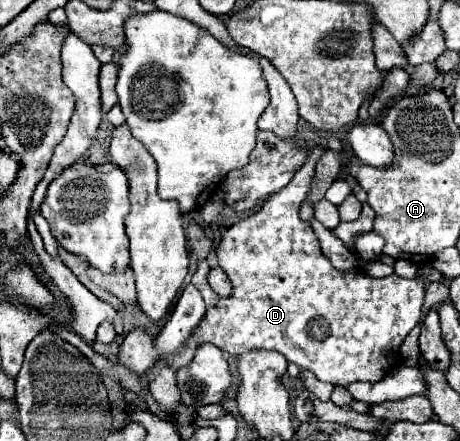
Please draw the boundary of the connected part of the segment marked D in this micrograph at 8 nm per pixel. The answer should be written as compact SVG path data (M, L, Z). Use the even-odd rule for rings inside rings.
M315 147L309 159L305 161L305 165L295 173L295 191L283 189L271 195L255 215L241 219L239 223L235 223L233 227L221 233L217 259L219 259L219 267L223 267L223 271L233 283L233 293L227 299L221 299L215 291L201 291L207 311L205 317L201 319L203 323L199 323L193 335L187 339L185 349L177 355L165 355L157 351L155 339L143 327L135 327L127 333L125 343L121 345L119 363L127 365L137 375L143 375L153 361L165 359L177 371L193 359L195 347L199 347L205 341L213 343L215 347L231 355L241 355L253 349L277 351L285 355L289 363L295 363L301 369L309 369L311 373L315 373L319 381L331 385L349 385L355 381L377 383L391 369L403 363L399 355L399 347L407 337L407 333L421 321L425 285L417 277L403 279L393 273L389 277L375 279L369 277L363 269L339 271L329 263L329 259L321 253L319 239L313 233L311 225L301 223L299 217L299 207L309 197L309 183L313 181L315 163L321 155L323 149Z

